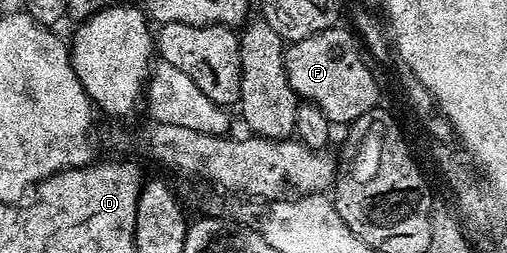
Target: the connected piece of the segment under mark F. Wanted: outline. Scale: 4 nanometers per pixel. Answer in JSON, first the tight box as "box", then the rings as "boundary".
{"box":[283,27,375,123],"boundary":[[[343,27],[317,31],[300,41],[290,42],[283,50],[285,75],[295,96],[321,107],[333,123],[363,112],[375,97],[374,85],[366,69],[359,64],[348,33]]]}

